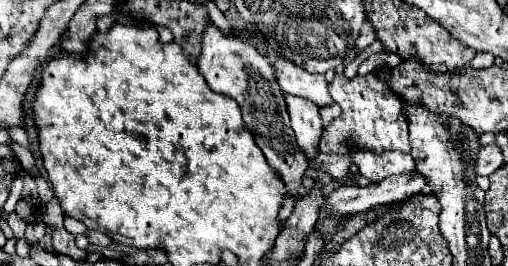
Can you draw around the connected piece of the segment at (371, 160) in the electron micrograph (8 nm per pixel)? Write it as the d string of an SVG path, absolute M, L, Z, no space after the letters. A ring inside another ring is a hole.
M351 140L347 142L347 156L357 164L359 174L369 178L371 182L379 182L387 176L395 176L401 172L415 172L415 162L411 158L411 154L403 154L403 152L381 152L375 154L371 150L365 150L361 146L357 146Z

